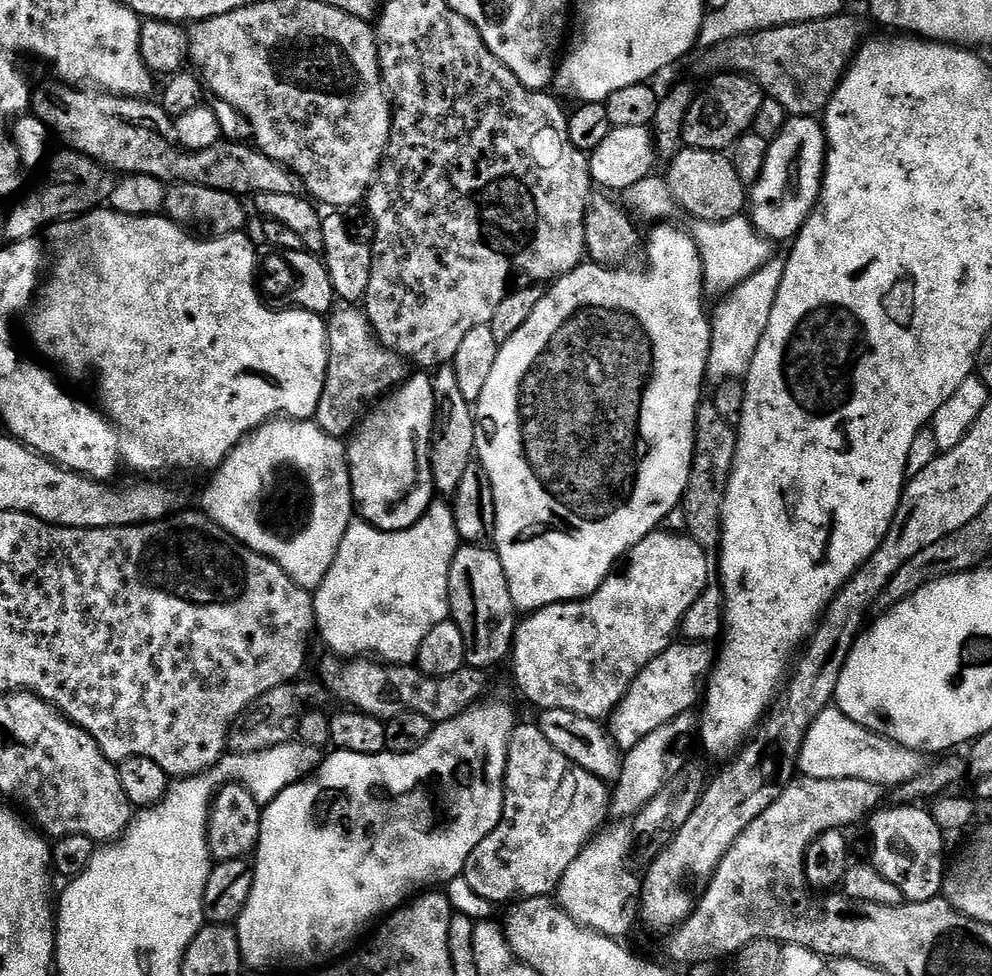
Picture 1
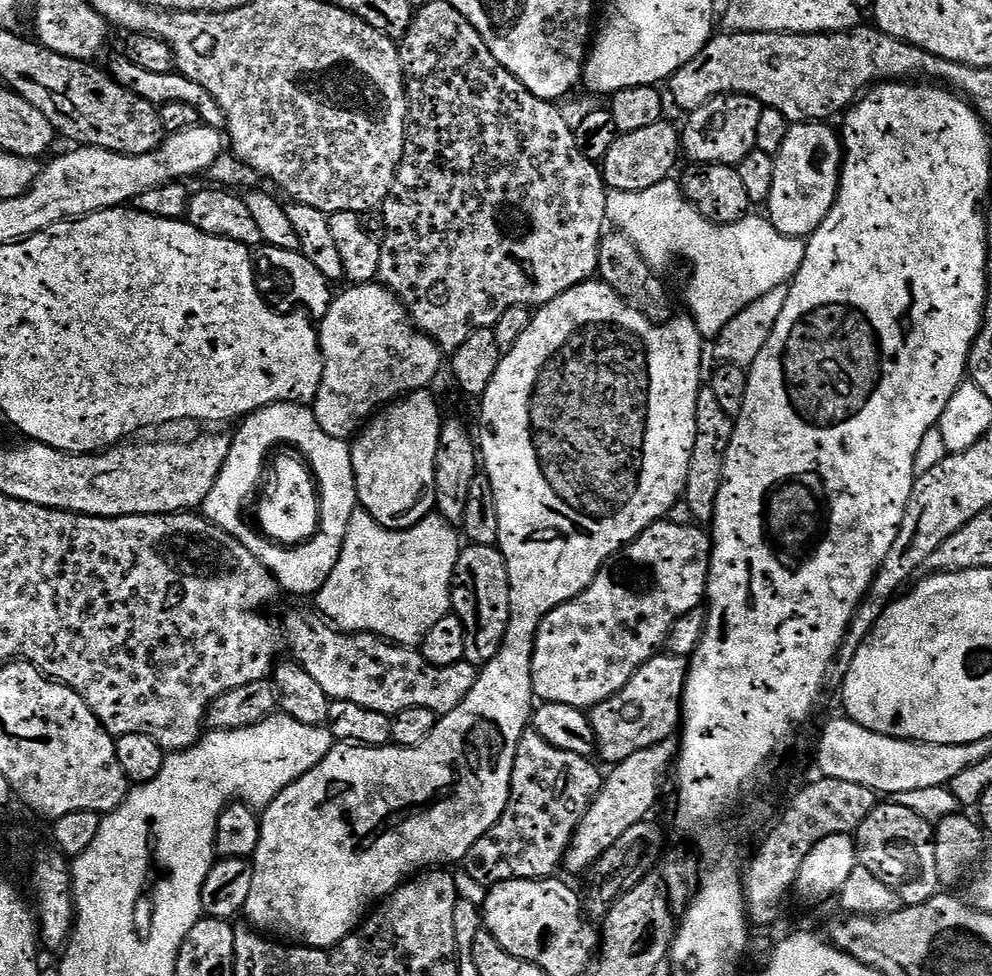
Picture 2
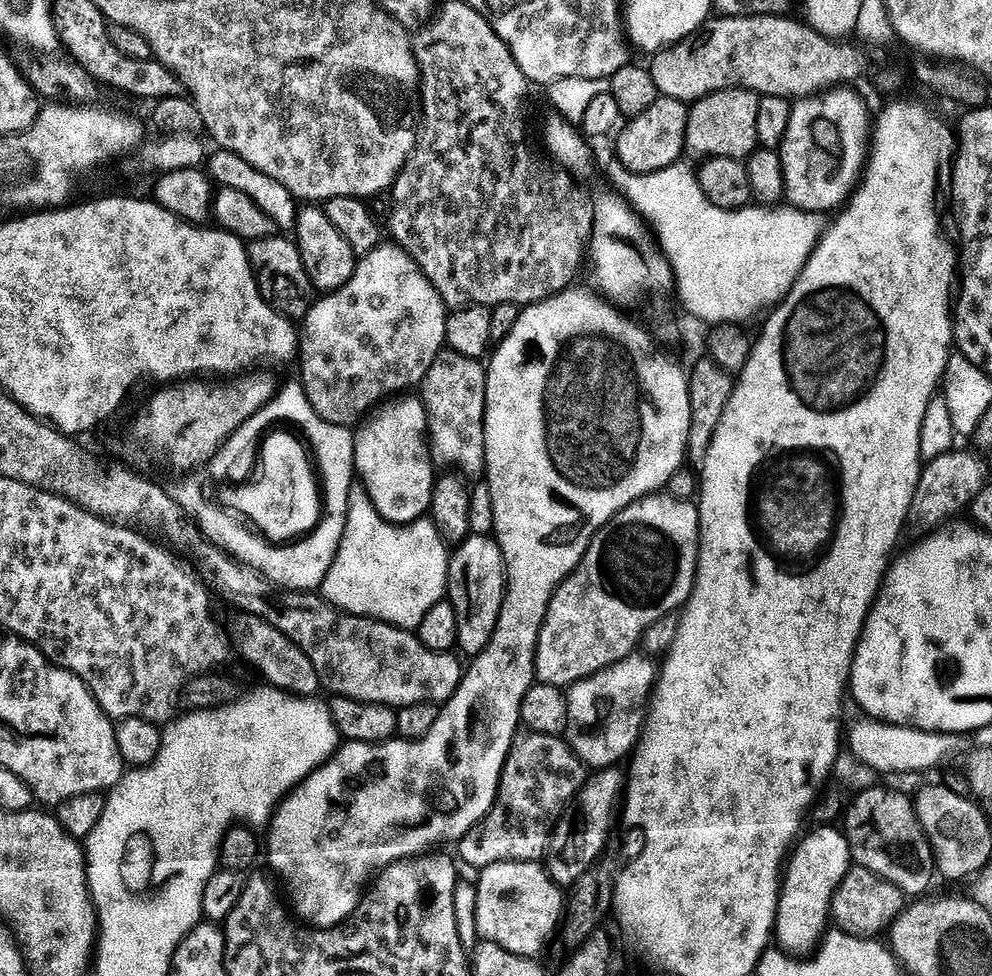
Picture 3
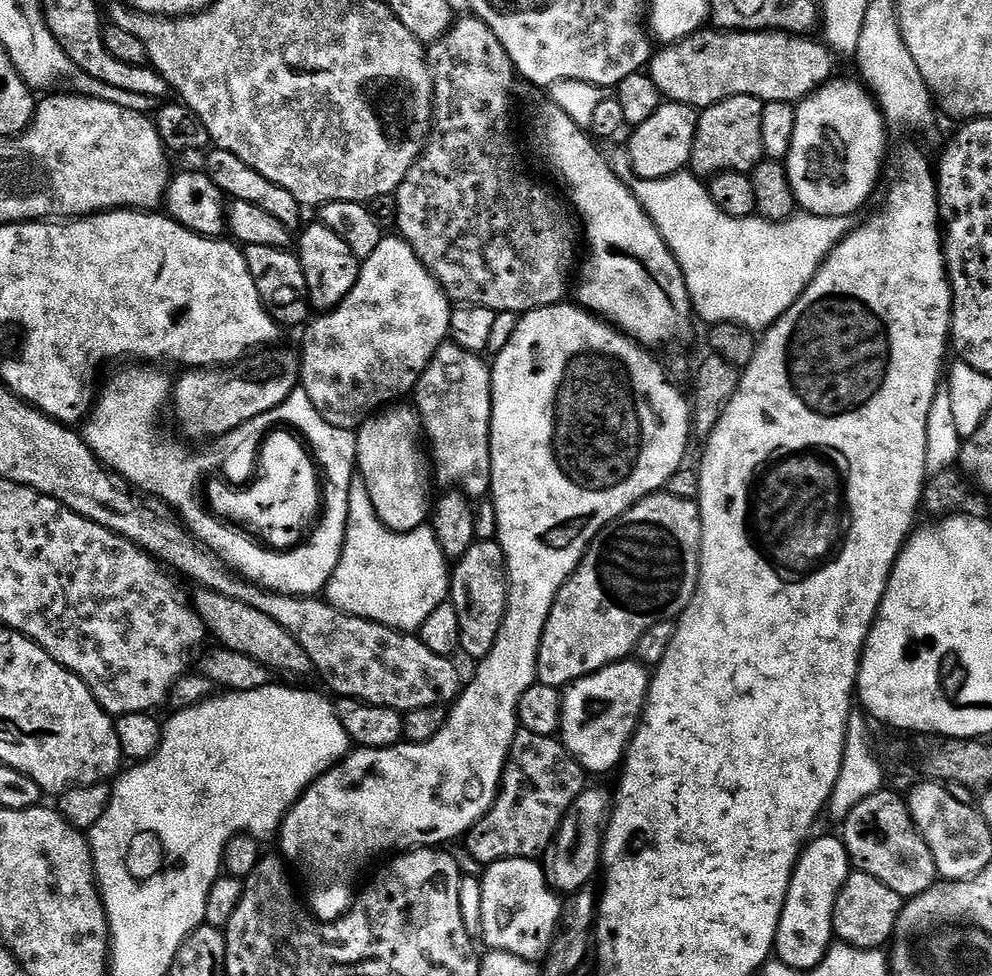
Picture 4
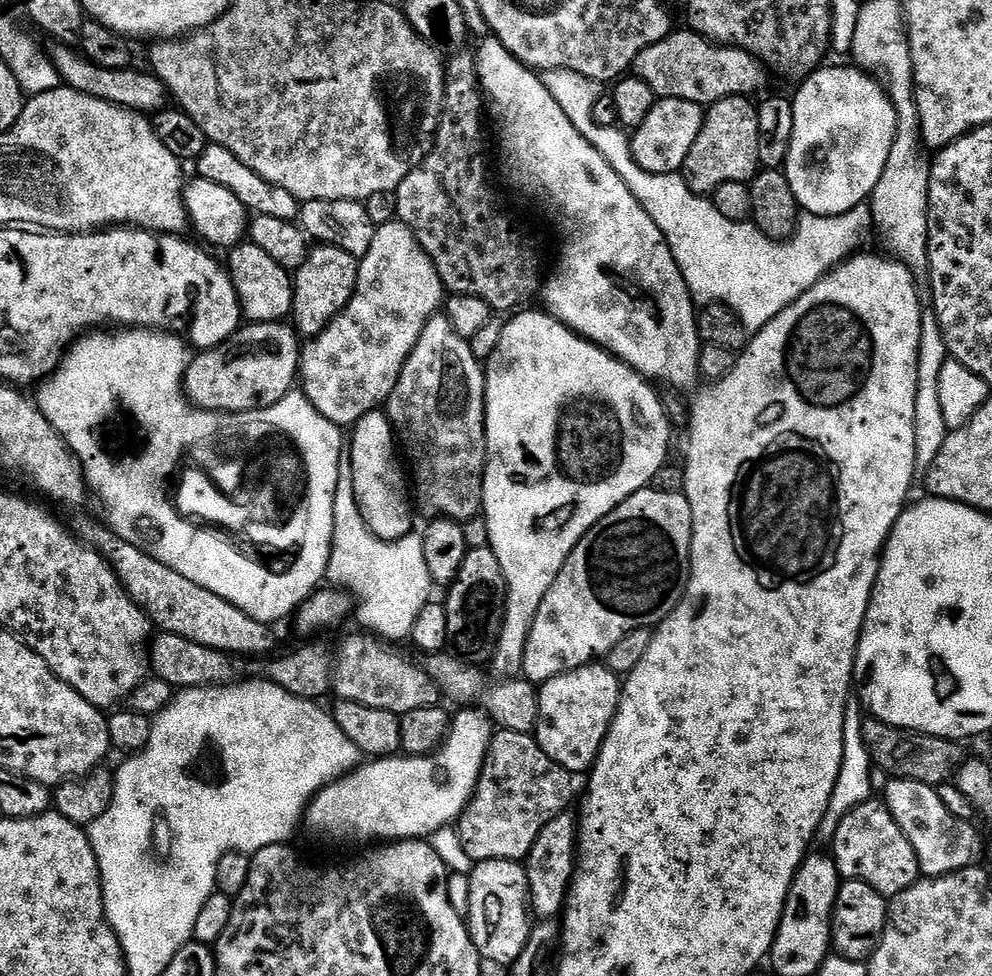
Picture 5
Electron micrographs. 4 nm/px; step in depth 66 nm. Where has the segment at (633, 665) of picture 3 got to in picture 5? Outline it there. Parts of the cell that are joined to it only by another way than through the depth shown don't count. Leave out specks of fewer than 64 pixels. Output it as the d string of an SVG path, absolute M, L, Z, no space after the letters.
M593 662L576 668L572 672L563 672L554 678L547 680L545 684L539 685L538 699L540 701L540 715L534 729L536 741L562 766L567 772L579 774L587 773L596 764L600 753L602 742L612 725L614 714L620 705L620 694L622 691L622 680L619 675L608 669L607 663Z

